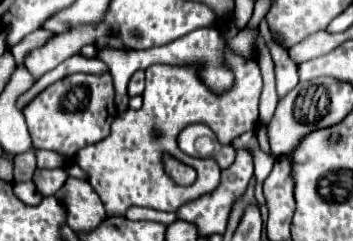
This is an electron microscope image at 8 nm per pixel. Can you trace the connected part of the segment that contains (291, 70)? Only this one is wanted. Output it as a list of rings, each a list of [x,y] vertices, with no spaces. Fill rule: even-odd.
[[[265,18],[259,26],[260,34],[264,34],[264,42],[270,50],[270,56],[274,60],[274,72],[276,72],[276,88],[278,88],[278,96],[282,98],[288,90],[292,90],[298,84],[298,64],[290,60],[288,52],[284,48],[280,48],[278,44],[272,42],[270,30]]]

